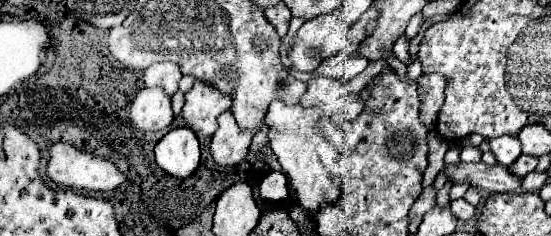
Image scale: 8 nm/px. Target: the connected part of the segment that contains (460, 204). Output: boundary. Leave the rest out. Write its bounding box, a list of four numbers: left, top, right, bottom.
[451,198,477,220]

